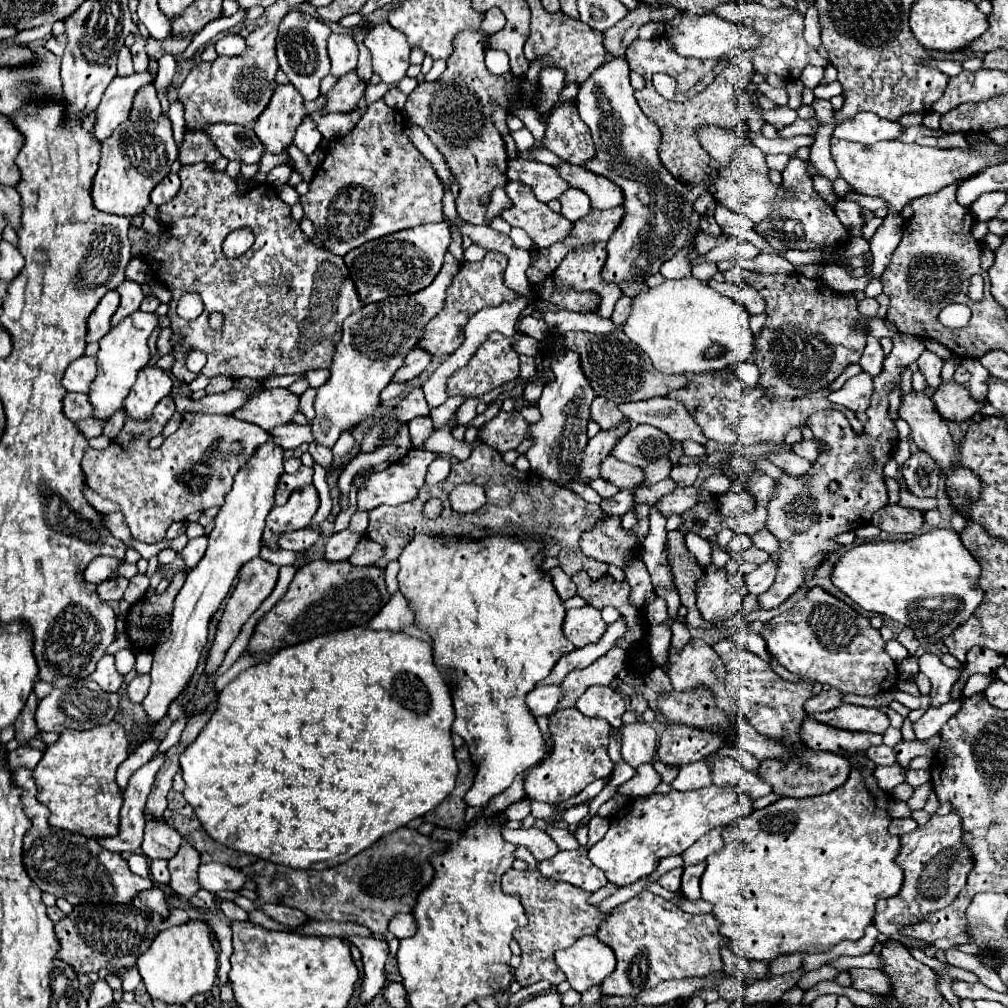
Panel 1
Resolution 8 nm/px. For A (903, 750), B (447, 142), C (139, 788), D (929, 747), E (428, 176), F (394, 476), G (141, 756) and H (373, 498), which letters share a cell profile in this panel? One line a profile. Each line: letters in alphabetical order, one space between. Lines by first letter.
A D
B
C
E
F H
G

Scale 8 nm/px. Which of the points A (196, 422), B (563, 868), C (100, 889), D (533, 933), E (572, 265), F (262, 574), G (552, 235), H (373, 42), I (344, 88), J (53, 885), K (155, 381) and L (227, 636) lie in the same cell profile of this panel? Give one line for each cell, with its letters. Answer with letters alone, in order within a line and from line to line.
A
B
C J
D
E
F L
G
H
I
K

